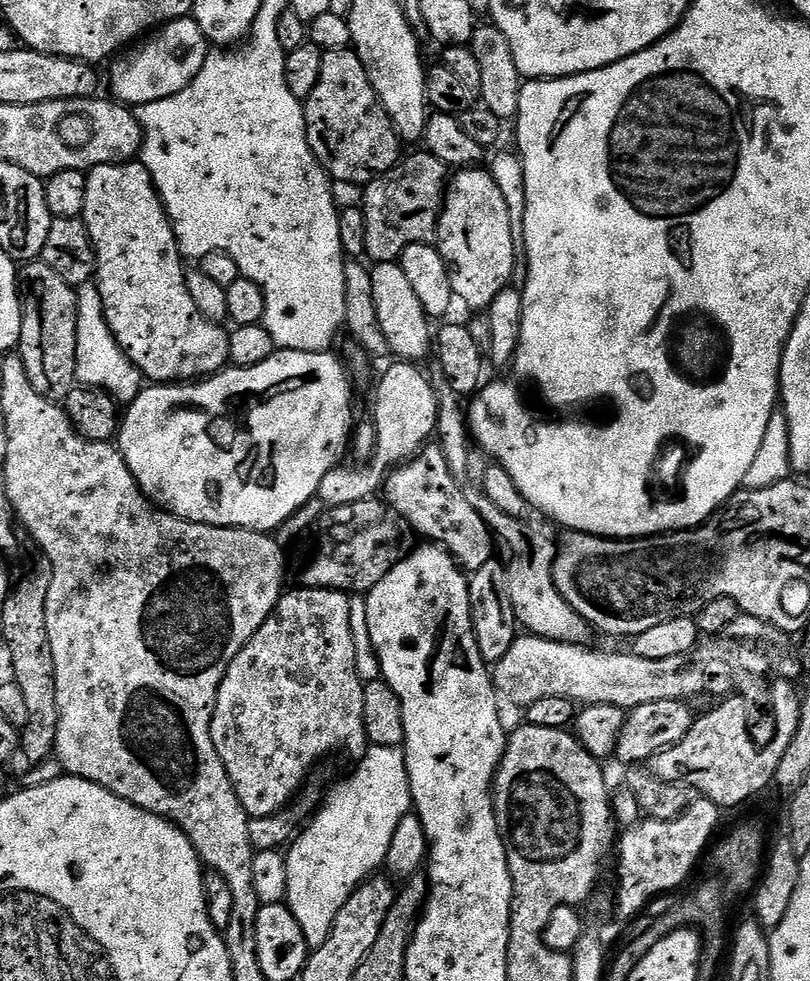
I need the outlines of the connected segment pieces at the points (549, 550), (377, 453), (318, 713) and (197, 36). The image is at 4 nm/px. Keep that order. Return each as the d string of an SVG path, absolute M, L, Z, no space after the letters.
M483 494L471 497L474 510L488 523L488 530L492 533L495 547L498 549L498 559L506 570L506 591L510 594L510 606L514 606L514 618L517 625L525 633L541 636L554 642L563 644L587 645L593 629L562 598L560 591L554 586L552 577L552 558L556 554L557 545L552 544L540 532L535 532L525 521L518 516L511 516L498 506L490 502Z
M392 363L396 364L390 365L376 384L376 440L370 457L372 465L369 468L333 467L320 483L318 500L321 500L321 505L333 508L375 497L381 491L389 469L413 455L412 439L420 440L423 436L433 435L438 407L437 389L434 384L432 388L431 382L416 369L419 367L415 363Z
M296 586L296 589L285 591L276 603L275 611L271 612L262 626L246 642L246 646L230 662L226 674L220 683L216 709L212 715L210 738L214 738L214 750L218 750L218 758L222 758L222 766L226 766L226 774L230 774L230 782L238 794L238 802L246 809L249 817L272 816L276 812L289 807L292 795L300 788L300 783L308 776L308 771L315 766L316 760L323 758L327 752L336 752L345 748L348 752L360 754L369 747L368 735L364 732L364 719L362 718L362 694L364 684L356 669L354 658L354 630L350 630L350 606L352 600L349 593L339 592L336 588L306 588Z
M191 18L169 20L152 38L145 48L133 54L132 60L117 59L112 68L111 95L125 106L158 102L186 90L186 86L190 86L202 70L210 51L208 39L202 34L202 26Z

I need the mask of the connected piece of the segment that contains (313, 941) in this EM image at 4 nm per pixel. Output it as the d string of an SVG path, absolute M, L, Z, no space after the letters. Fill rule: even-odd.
M372 746L359 760L352 777L329 794L320 813L307 821L308 829L306 824L286 852L286 903L298 918L298 926L302 926L309 949L322 946L330 938L338 910L346 906L346 898L354 894L356 887L387 861L390 838L394 838L398 822L413 811L408 771L400 748Z

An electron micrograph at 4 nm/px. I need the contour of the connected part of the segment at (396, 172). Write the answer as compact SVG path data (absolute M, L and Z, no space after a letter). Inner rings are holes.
M426 150L419 151L420 152L414 153L413 156L405 155L400 163L393 166L386 175L380 176L378 179L363 185L362 192L364 192L364 201L362 201L362 207L364 209L364 217L366 218L366 246L364 247L364 251L369 257L371 255L373 256L373 261L375 261L376 264L391 264L399 261L401 254L410 246L414 246L415 244L426 244L435 241L436 239L436 227L440 221L440 210L444 206L444 193L450 179L450 169L448 165L443 164L441 160L434 158L434 154L430 154Z

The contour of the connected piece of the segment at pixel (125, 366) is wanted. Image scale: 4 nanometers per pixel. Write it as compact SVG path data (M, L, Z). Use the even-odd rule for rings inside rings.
M95 283L79 285L78 298L78 350L76 351L76 379L89 388L100 388L127 406L142 390L142 377L132 360L118 346L106 320L100 292Z

